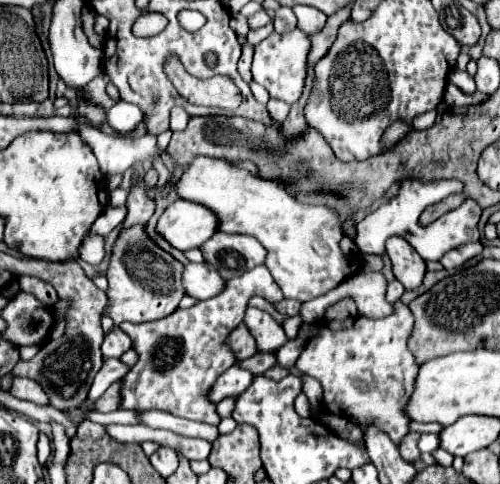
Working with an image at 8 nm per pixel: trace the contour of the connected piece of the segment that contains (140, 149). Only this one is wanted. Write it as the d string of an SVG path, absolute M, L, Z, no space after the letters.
M79 125L79 137L91 147L99 161L103 175L111 177L125 169L139 165L145 159L153 159L157 153L157 137L145 135L141 139L123 139L105 135L95 127Z

